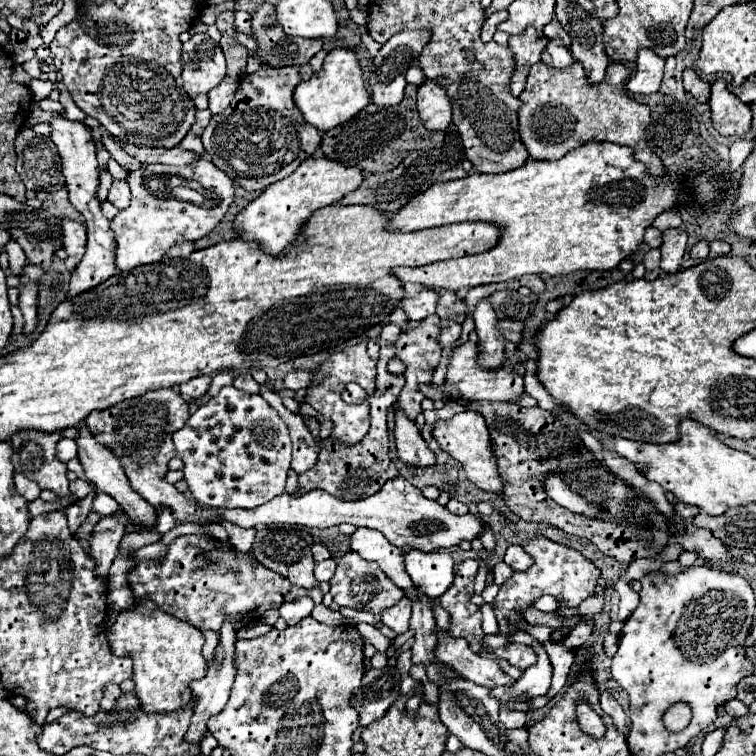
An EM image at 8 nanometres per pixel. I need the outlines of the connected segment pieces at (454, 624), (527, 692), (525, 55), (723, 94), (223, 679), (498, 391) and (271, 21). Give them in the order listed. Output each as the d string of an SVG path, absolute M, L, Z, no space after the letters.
M463 560L457 568L453 586L439 598L441 608L449 612L449 634L455 638L465 638L473 652L481 650L483 638L479 606L469 602L477 568L477 560Z
M521 632L517 636L513 636L513 640L517 640L521 644L531 644L539 658L533 666L523 670L523 676L517 682L513 682L511 686L497 686L497 688L489 690L491 696L495 700L499 700L501 704L511 702L511 700L519 700L519 698L545 696L547 690L551 688L551 662L549 662L549 656L545 652L545 646L541 642L537 642L527 632Z
M531 26L523 34L509 38L507 46L515 58L515 70L511 76L511 94L513 96L519 96L521 90L525 88L525 78L529 74L529 68L535 62L539 62L545 44L547 44L547 38L539 38Z
M717 78L711 84L711 100L709 100L709 106L711 106L711 122L713 122L713 128L721 136L743 136L743 134L749 132L749 126L751 126L751 108L745 106L737 96L733 96L725 88L725 80L723 78Z
M225 622L219 630L219 646L215 650L215 660L207 664L207 674L201 680L195 680L193 684L189 684L191 688L191 698L193 698L193 716L191 716L191 726L185 734L185 740L189 744L199 744L199 740L207 734L207 720L213 714L219 714L223 710L223 706L227 704L229 698L229 690L233 684L233 676L235 676L235 630L231 622Z
M465 342L465 344L451 350L449 366L447 366L447 372L445 372L445 382L441 386L433 386L433 382L419 386L419 390L431 400L445 400L447 398L447 394L445 394L447 388L459 390L461 400L489 400L489 402L497 402L497 400L511 402L513 400L515 402L523 394L523 378L519 374L509 374L503 368L499 368L497 372L489 372L489 370L481 368L477 364L477 344L475 342Z
M263 4L253 12L251 30L257 44L257 50L251 52L251 56L257 56L263 66L283 68L289 64L307 64L323 48L321 40L285 36L281 24L277 24L277 14L271 4Z

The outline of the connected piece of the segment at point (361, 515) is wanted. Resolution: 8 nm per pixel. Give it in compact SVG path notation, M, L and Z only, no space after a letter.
M397 476L393 480L387 480L381 490L369 498L359 498L359 500L343 500L337 496L331 496L329 492L323 490L309 490L301 496L293 496L283 492L281 496L257 506L257 508L201 508L195 506L191 522L205 520L213 522L213 512L219 512L221 518L225 518L231 524L237 524L241 528L255 528L257 524L301 524L307 528L329 528L337 526L343 522L349 522L353 526L365 526L365 528L375 528L385 534L385 538L395 544L397 548L415 548L421 552L437 552L437 550L447 550L461 540L473 540L479 538L481 528L485 526L483 520L479 520L473 514L465 516L455 516L445 510L445 506L437 504L435 500L427 500L419 488L415 488L407 478Z

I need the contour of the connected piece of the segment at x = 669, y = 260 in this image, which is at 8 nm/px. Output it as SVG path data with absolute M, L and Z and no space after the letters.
M663 232L663 242L661 242L661 270L665 274L677 272L681 266L681 258L685 254L685 246L687 246L687 232Z

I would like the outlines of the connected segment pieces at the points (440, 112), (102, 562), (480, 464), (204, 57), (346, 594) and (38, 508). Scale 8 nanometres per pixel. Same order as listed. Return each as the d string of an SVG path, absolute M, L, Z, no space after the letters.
M425 80L419 86L417 112L427 130L445 130L451 124L451 102L433 80Z
M105 516L95 524L89 546L91 546L91 558L95 560L99 574L109 572L109 568L119 552L119 542L121 542L123 534L125 534L125 528L111 516Z
M465 410L457 416L453 416L451 420L441 420L433 426L433 438L439 442L439 446L451 454L455 460L461 462L467 478L479 486L481 490L485 492L495 492L495 494L501 494L503 492L503 482L501 482L501 476L497 472L497 464L495 464L495 458L493 456L493 450L491 450L491 436L487 432L487 424L483 420L483 416L479 412L473 412L473 410Z
M205 32L193 34L183 44L181 62L183 88L191 98L207 94L225 78L225 56L221 46Z
M353 550L339 558L337 570L335 570L335 574L329 582L331 582L331 594L333 594L335 604L349 606L349 608L355 608L355 610L369 610L373 614L381 614L385 608L397 604L405 596L405 592L401 592L401 588L397 588L385 576L385 572L379 568L379 564L363 560Z
M37 498L37 500L33 500L31 504L29 504L29 512L31 512L31 516L39 516L39 514L43 514L43 512L51 512L51 510L61 510L61 508L65 508L67 506L67 502L65 500L57 500L57 502L43 502L41 498Z

